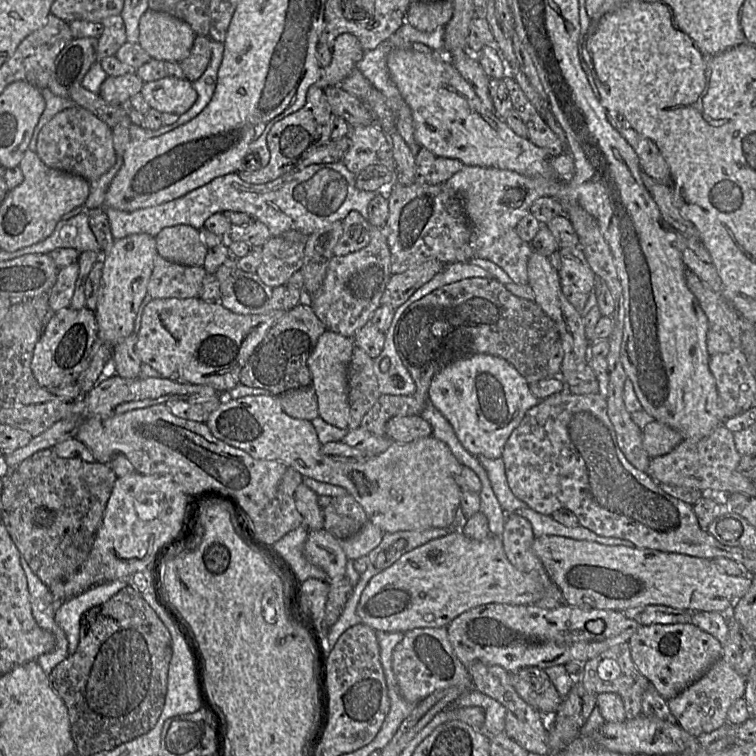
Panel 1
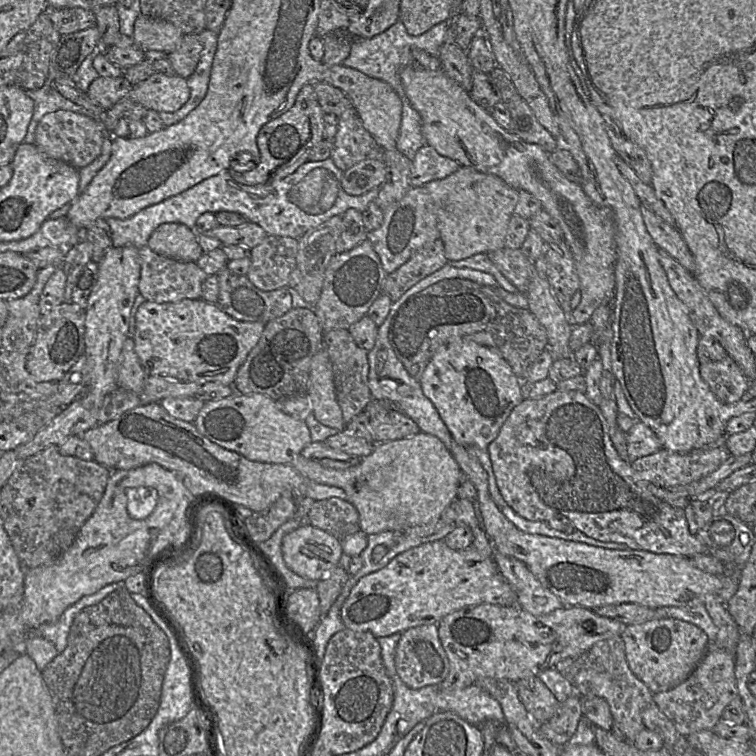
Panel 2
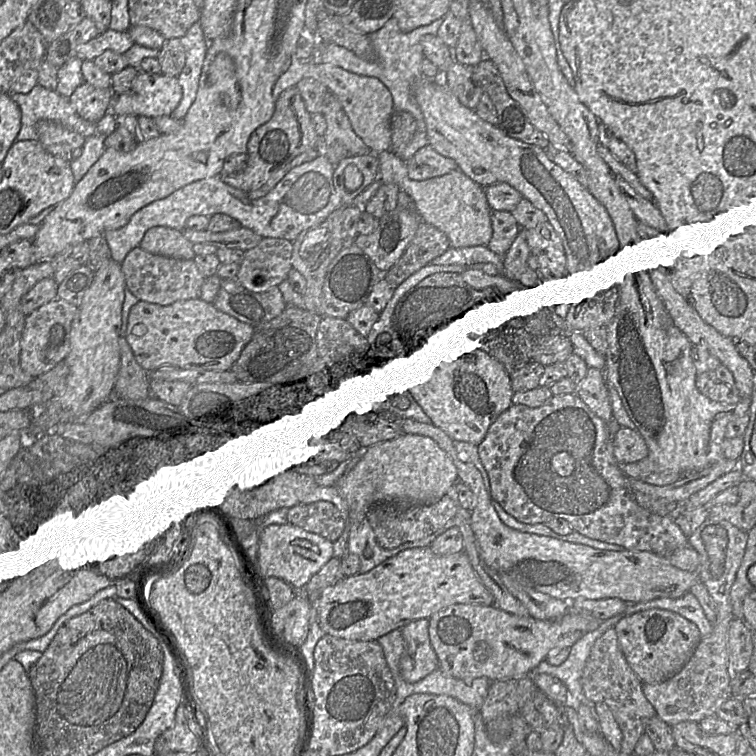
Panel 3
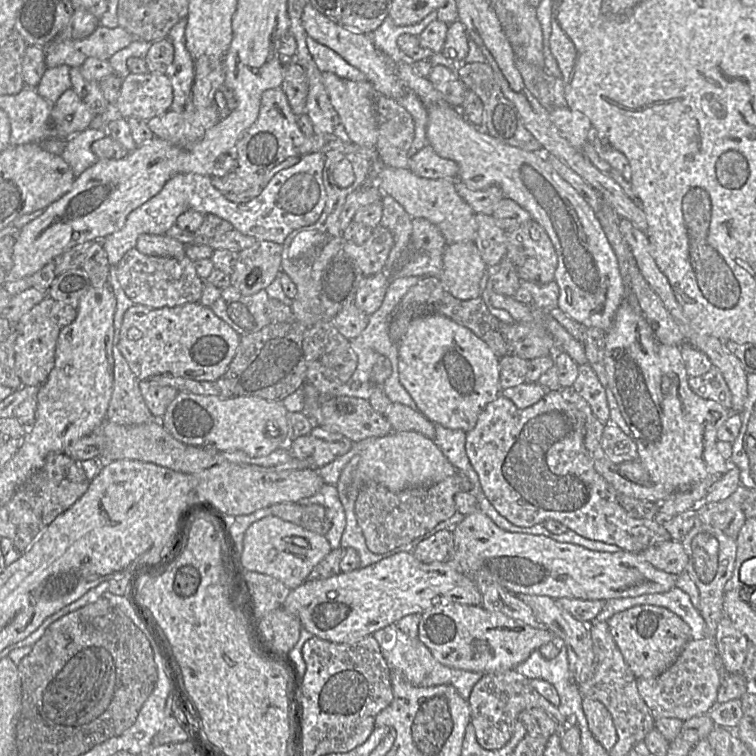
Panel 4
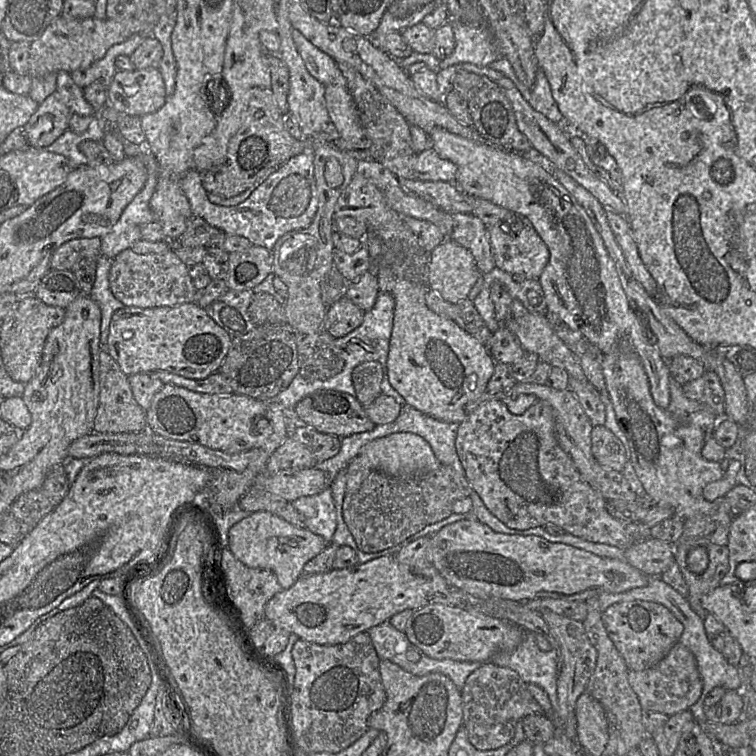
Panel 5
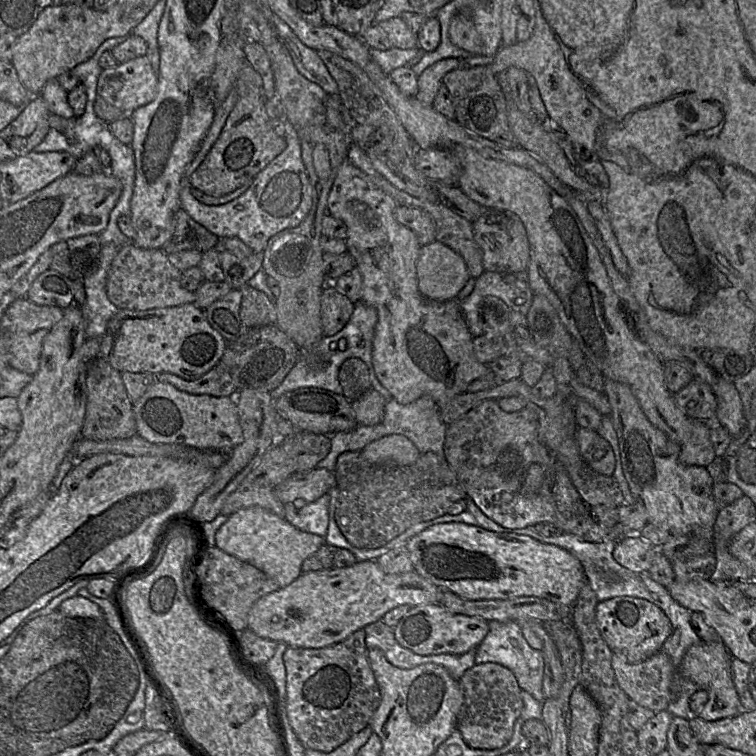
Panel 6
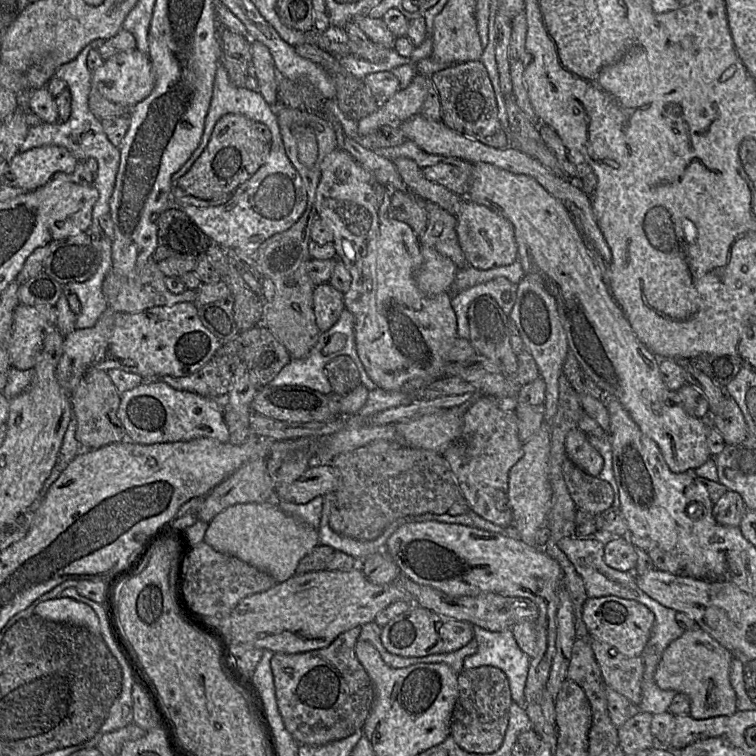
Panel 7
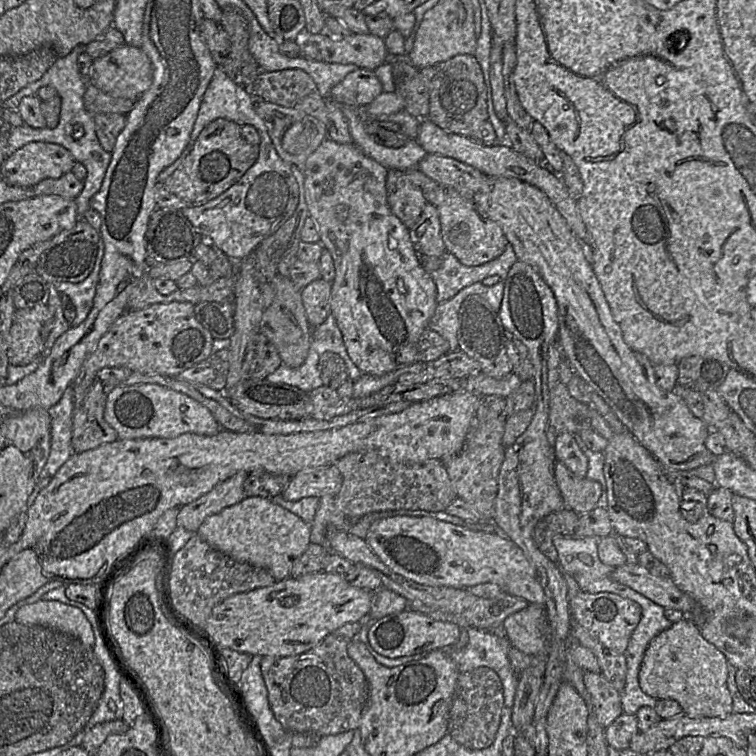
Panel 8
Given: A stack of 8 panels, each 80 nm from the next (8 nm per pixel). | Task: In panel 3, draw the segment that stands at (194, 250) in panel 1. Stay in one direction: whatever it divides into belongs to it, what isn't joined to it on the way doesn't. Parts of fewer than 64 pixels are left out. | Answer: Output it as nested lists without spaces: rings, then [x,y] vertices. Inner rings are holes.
[[[157,226],[149,229],[139,247],[143,250],[166,257],[194,260],[193,243],[186,239],[179,230]]]

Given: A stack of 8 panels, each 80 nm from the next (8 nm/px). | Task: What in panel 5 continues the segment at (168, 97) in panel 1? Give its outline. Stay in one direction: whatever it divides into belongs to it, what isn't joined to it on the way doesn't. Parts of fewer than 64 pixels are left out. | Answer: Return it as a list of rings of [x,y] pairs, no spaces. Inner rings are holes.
[[[156,67],[118,70],[108,84],[107,94],[120,113],[137,117],[158,111],[168,97],[164,78]]]

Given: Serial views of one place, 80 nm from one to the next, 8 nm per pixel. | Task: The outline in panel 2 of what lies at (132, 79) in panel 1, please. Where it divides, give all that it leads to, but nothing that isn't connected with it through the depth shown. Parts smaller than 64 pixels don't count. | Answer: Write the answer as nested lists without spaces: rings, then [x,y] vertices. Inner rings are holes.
[[[122,74],[118,77],[98,77],[86,92],[95,103],[109,110],[119,101],[125,99],[133,87]]]

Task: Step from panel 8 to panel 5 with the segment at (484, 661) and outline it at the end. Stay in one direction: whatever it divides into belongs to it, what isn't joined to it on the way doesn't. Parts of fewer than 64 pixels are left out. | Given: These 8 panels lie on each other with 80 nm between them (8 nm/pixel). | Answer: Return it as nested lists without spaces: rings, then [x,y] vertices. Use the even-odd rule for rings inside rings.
[[[526,632],[514,651],[498,653],[490,662],[515,671],[527,685],[541,687],[548,695],[553,710],[556,709],[560,670],[560,656],[557,650],[541,651],[535,642],[535,635]]]

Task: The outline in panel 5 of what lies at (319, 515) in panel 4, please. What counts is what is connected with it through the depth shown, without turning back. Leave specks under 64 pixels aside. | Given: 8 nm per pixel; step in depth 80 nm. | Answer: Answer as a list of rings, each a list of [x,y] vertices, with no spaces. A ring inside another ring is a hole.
[[[253,484],[237,502],[240,511],[264,511],[275,514],[288,523],[305,529],[305,523],[292,503],[268,492],[260,484]]]

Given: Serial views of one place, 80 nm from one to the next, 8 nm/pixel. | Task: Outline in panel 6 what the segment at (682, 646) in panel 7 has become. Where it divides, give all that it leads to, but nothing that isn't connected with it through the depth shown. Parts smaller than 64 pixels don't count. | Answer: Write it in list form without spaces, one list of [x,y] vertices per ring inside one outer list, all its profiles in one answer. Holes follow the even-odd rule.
[[[700,641],[686,651],[679,665],[679,673],[708,693],[708,700],[697,717],[706,721],[730,718],[740,713],[740,701],[732,679],[732,656],[722,641]]]

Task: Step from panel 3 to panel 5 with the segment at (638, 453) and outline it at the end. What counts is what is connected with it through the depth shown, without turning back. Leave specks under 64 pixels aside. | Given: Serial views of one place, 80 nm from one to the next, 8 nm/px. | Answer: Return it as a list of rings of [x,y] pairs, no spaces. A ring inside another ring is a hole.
[[[604,425],[592,429],[591,450],[597,462],[607,469],[621,472],[628,462],[625,444]]]

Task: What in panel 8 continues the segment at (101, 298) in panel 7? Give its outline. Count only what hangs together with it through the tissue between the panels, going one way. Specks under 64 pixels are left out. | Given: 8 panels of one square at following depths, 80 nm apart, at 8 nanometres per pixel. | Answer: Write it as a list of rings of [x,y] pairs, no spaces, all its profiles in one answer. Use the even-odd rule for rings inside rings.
[[[98,260],[95,263],[91,274],[82,282],[52,283],[59,293],[65,294],[69,297],[76,308],[76,316],[72,322],[73,326],[81,324],[87,318],[93,306],[93,301],[99,282],[101,263],[102,260]]]

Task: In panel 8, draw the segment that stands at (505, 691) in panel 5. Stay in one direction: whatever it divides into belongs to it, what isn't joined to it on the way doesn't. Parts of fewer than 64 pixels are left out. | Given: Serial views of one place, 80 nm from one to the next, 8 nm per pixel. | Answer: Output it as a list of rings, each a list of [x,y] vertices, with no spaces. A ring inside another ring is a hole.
[[[479,667],[459,674],[449,712],[448,734],[462,746],[481,750],[492,745],[498,732],[504,705],[503,685],[498,674]]]

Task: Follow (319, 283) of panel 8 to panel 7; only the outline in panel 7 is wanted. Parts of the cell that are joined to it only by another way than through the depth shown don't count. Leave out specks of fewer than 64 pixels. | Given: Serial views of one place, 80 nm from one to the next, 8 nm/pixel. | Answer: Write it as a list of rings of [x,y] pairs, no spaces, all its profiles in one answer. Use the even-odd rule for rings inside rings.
[[[329,282],[315,286],[313,291],[313,311],[316,324],[321,332],[330,329],[345,310],[344,293]]]

